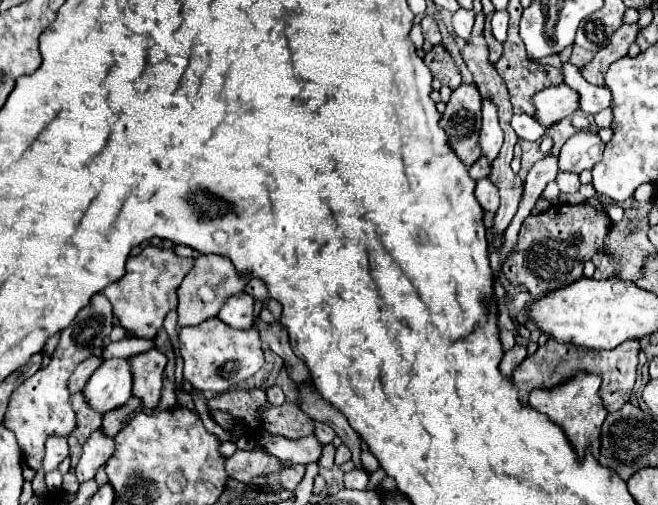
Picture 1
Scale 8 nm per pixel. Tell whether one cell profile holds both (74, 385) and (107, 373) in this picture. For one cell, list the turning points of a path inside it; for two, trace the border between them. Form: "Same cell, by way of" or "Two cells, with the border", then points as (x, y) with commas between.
Two cells, with the border (83, 390), (83, 387), (85, 387), (87, 381), (89, 381), (89, 379), (91, 378), (91, 375), (103, 364), (104, 360)

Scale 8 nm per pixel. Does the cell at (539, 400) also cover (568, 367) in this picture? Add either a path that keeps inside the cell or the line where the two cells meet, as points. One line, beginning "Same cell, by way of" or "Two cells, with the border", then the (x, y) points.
Two cells, with the border (528, 406), (531, 391), (554, 389), (564, 385), (568, 380), (575, 378), (575, 375), (582, 372), (599, 375), (600, 380), (602, 380), (599, 393)

